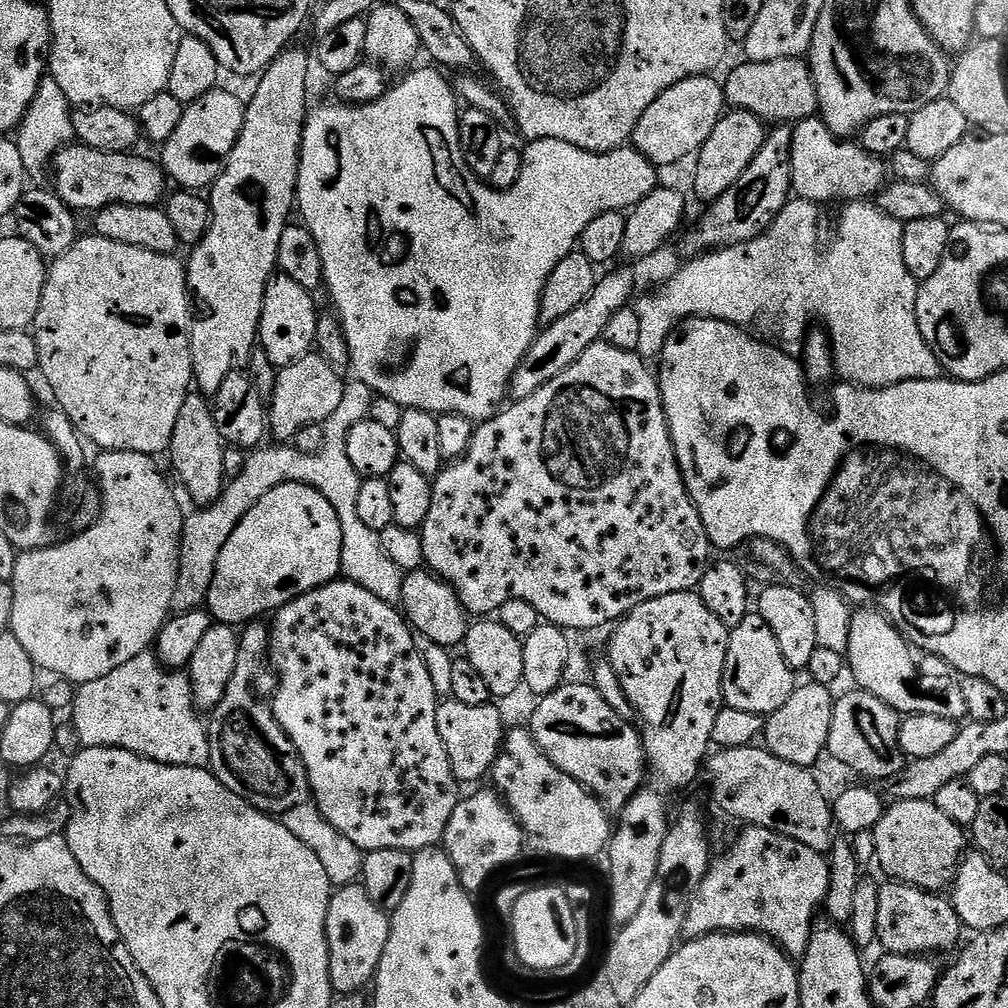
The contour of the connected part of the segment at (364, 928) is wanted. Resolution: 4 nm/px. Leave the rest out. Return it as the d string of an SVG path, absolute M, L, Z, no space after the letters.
M363 883L337 887L326 914L326 938L330 958L330 974L326 979L332 983L333 993L340 996L363 993L363 988L373 983L390 938L389 913L375 904Z

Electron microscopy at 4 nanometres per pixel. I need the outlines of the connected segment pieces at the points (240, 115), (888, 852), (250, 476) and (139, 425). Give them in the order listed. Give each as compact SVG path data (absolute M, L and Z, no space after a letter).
M223 86L213 88L187 105L182 122L178 122L178 130L174 130L174 134L170 134L168 141L159 149L158 163L164 169L165 177L184 190L211 189L224 169L230 150L234 150L234 142L238 142L238 134L242 134L245 107L243 99L240 101Z
M932 800L889 803L870 835L876 847L875 863L880 864L881 870L888 875L885 877L901 884L912 884L927 892L939 893L951 885L966 852L965 829L950 822L950 818L946 818Z
M349 379L344 386L342 402L338 402L338 410L334 410L334 414L330 414L330 418L323 423L324 445L317 452L306 454L299 452L295 446L261 447L247 457L242 472L227 481L224 491L213 504L196 510L200 512L189 511L185 515L180 539L178 586L174 590L172 603L176 612L189 612L207 601L208 591L214 582L214 570L218 566L218 554L222 554L226 538L234 534L245 512L249 512L270 490L283 484L310 486L318 490L330 506L334 506L334 514L338 514L338 522L342 526L340 570L343 579L362 586L362 590L370 590L370 594L382 598L382 602L399 605L404 571L386 558L380 545L380 534L370 530L370 526L365 526L358 518L358 490L362 481L350 458L346 458L346 437L354 426L358 426L358 422L371 417L373 399L372 388L366 386L366 382Z
M95 234L81 235L66 250L66 254L55 257L47 265L42 290L42 302L38 306L36 321L32 323L31 333L36 337L38 346L38 372L44 375L48 388L52 391L55 403L61 412L65 412L77 432L89 445L97 444L97 449L105 452L114 450L134 450L138 454L146 454L153 458L159 452L167 453L172 447L174 426L178 426L178 414L182 414L182 406L190 395L194 384L192 375L192 321L194 308L190 303L188 290L188 273L183 259L175 260L175 255L167 252L151 252L138 246L130 246L122 242L114 242L110 238L102 238Z

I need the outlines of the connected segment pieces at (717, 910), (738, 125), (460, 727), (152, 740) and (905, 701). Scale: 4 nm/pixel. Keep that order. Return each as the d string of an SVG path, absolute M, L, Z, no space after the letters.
M751 826L743 830L724 856L709 863L699 890L688 904L683 935L695 938L711 932L758 932L775 940L788 957L799 958L817 919L816 907L825 903L833 883L829 857L774 830Z
M735 110L725 111L720 117L718 126L714 126L710 138L706 138L706 142L694 157L696 173L692 176L692 184L704 202L711 202L726 194L726 190L730 190L730 186L734 186L734 182L742 178L742 170L746 170L746 166L754 162L754 154L762 150L765 135L764 121L754 114Z
M453 698L437 703L438 734L442 734L442 746L446 746L450 766L461 785L468 786L483 776L485 779L491 773L492 764L504 744L506 723L504 724L499 710L494 705L495 703L489 702L468 706Z
M155 651L138 654L138 658L130 658L130 662L118 666L118 670L110 670L110 674L103 678L94 678L94 682L79 685L70 707L71 714L70 725L80 748L121 748L159 764L208 768L208 730L205 721L200 721L201 713L192 696L192 683L183 671L164 667Z
M856 610L851 613L846 668L856 679L855 687L859 691L874 694L874 698L886 702L886 706L898 714L913 716L921 712L957 722L967 717L961 677L956 669L942 658L931 656L915 644L909 644L883 612Z

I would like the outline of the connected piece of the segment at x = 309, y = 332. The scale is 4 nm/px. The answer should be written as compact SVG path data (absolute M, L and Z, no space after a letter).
M273 274L268 279L262 306L258 344L277 370L298 362L298 358L307 356L313 351L316 343L318 309L312 301L312 296L313 293L309 289L298 286L298 282L294 282L294 278L289 276Z

